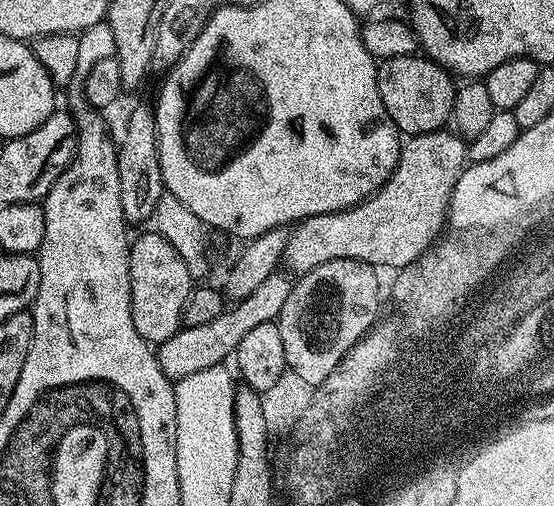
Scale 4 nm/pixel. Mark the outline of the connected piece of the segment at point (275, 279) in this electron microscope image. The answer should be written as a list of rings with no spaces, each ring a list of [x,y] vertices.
[[[275,272],[253,290],[252,296],[235,301],[210,323],[196,327],[182,326],[168,340],[157,343],[158,364],[166,377],[171,380],[187,378],[192,376],[192,372],[204,372],[204,368],[223,365],[233,355],[240,340],[244,340],[247,332],[252,332],[252,328],[257,328],[260,324],[268,324],[277,319],[278,313],[284,308],[284,300],[288,300],[291,285],[289,273]]]

